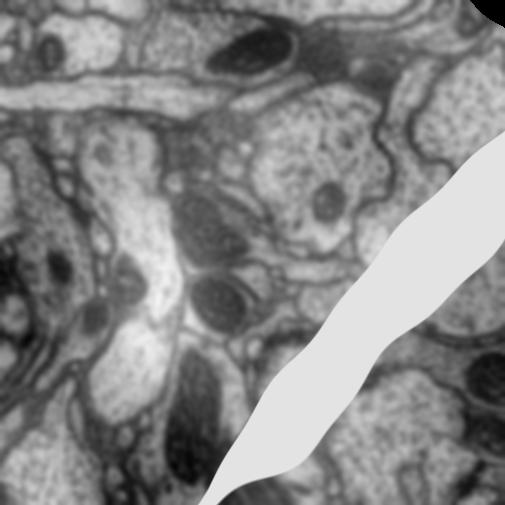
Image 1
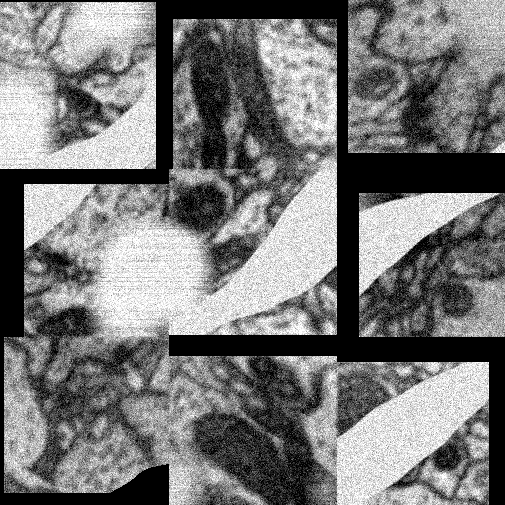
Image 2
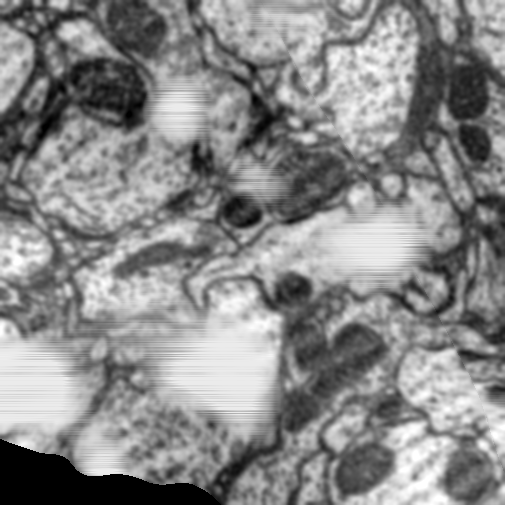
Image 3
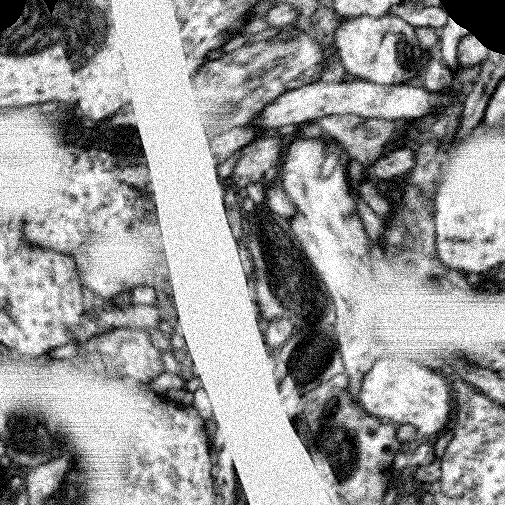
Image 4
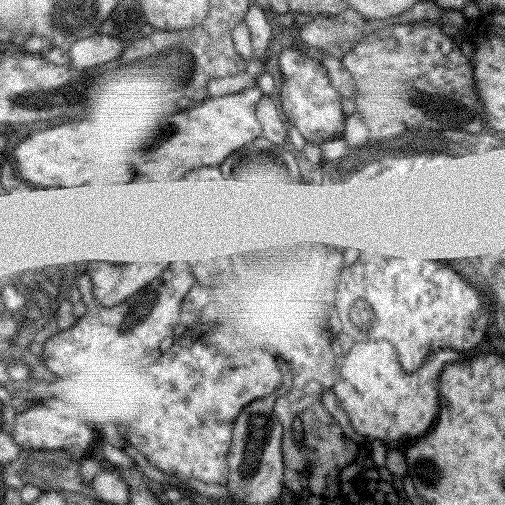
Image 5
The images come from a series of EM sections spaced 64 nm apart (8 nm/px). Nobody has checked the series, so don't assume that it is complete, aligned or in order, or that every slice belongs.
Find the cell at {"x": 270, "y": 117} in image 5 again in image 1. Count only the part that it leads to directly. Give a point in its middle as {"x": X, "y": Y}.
{"x": 175, "y": 182}

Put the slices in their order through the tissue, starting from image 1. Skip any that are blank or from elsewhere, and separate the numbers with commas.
1, 4, 3, 2, 5

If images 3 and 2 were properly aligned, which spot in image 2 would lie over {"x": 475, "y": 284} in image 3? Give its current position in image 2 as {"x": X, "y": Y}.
{"x": 60, "y": 109}

